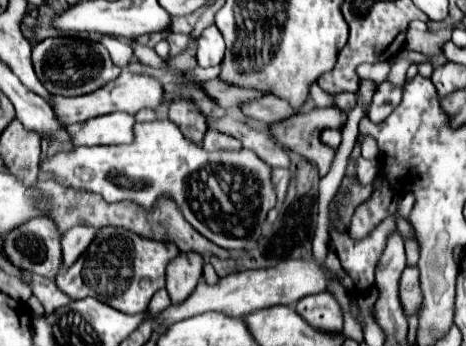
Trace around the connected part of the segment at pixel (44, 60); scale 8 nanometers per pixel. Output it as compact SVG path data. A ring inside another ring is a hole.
M49 37L45 41L39 41L33 47L33 67L45 89L53 95L63 97L91 93L103 87L105 83L113 81L121 71L117 65L113 65L109 53L101 47L101 43L75 37Z

